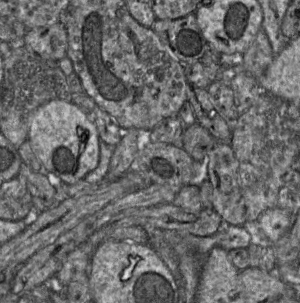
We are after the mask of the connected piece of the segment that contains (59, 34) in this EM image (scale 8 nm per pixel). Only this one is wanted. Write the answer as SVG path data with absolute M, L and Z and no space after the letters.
M60 22L28 29L23 40L26 47L43 58L60 61L66 56L68 33L65 25Z

